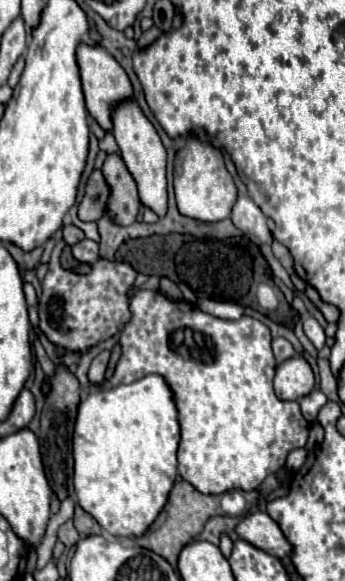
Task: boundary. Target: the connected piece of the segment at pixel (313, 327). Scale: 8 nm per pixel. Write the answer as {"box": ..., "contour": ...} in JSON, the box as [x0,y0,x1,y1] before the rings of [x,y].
{"box":[302,318,326,350],"contour":[[[308,318],[302,322],[304,324],[304,332],[308,336],[308,340],[316,346],[316,350],[322,350],[324,344],[326,344],[326,334],[324,334],[324,328],[314,320],[314,318]]]}

